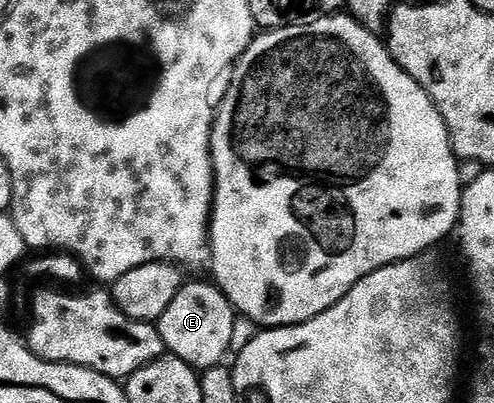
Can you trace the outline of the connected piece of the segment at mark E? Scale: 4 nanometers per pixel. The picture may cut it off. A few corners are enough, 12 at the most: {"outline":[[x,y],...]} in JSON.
{"outline":[[186,281],[155,323],[198,372],[230,357],[239,317],[221,287]]}

